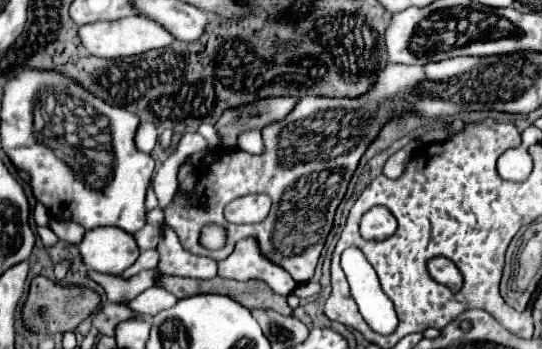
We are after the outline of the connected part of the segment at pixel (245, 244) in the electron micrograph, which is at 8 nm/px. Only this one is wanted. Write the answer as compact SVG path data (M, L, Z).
M253 236L239 240L235 244L235 252L231 252L231 256L227 256L225 260L219 260L217 276L233 280L259 278L283 296L291 294L293 288L297 286L297 282L289 276L287 270L279 268L261 254L259 242Z

